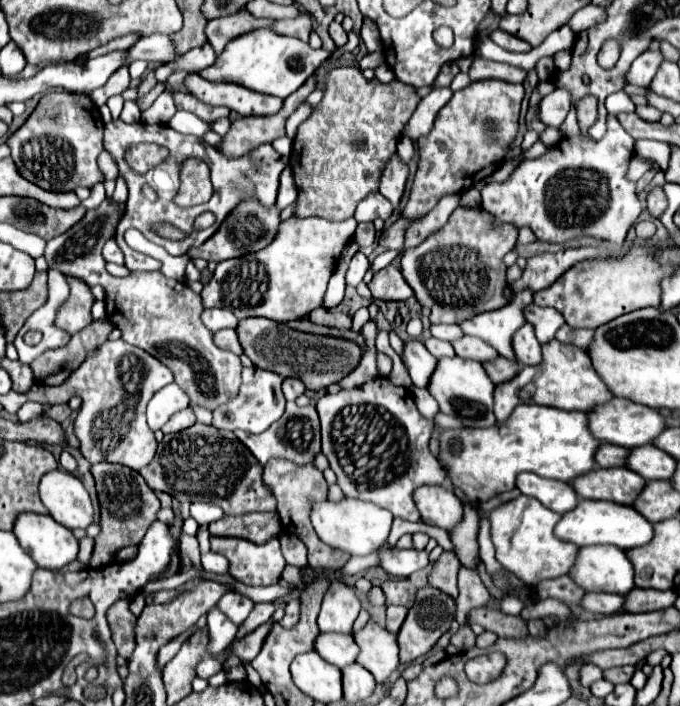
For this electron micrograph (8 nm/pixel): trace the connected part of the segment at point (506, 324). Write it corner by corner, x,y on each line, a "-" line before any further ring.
525,288
515,296
515,300
499,310
481,312
479,316
473,316
471,320
463,320
459,324
465,334
477,336
485,342
489,342
501,356
507,356
509,360
515,360
513,348
511,348
511,336
517,328
523,326
523,306
533,302
533,292

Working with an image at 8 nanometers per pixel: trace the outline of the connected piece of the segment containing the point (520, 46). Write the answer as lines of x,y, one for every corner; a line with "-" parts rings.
493,30
491,34
489,34
489,38
497,44
497,46
501,46
501,48
505,48
505,50
509,50
509,52
521,52
521,50
531,50
531,46
527,44
527,42
523,42
523,40
519,40
519,38
515,38
515,36
511,36
511,34
507,34
507,32
503,32
503,30

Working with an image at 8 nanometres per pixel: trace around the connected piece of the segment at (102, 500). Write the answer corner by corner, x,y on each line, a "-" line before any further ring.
99,462
99,464
91,466
91,474
95,478
97,498
99,498
99,506
101,506
101,522
99,522
101,532
95,538
95,548
93,548
89,566
99,568
99,566
111,564
113,556
121,548
141,542
141,538
145,536
145,530
155,520
155,514
161,508
161,504
159,504
155,492
145,484
143,476
127,466

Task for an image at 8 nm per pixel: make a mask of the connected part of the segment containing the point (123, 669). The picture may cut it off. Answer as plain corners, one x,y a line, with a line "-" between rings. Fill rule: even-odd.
117,600
107,610
107,622
117,647
117,668
119,676
127,674
127,658
135,649
135,616
129,612
129,600

